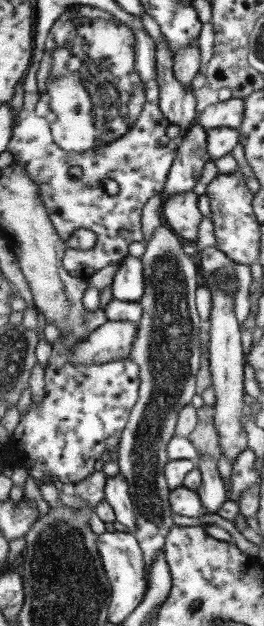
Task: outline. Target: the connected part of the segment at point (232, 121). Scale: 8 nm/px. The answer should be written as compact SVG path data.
M232 97L208 106L201 115L200 122L206 130L210 128L235 128L240 130L247 111L247 100Z

